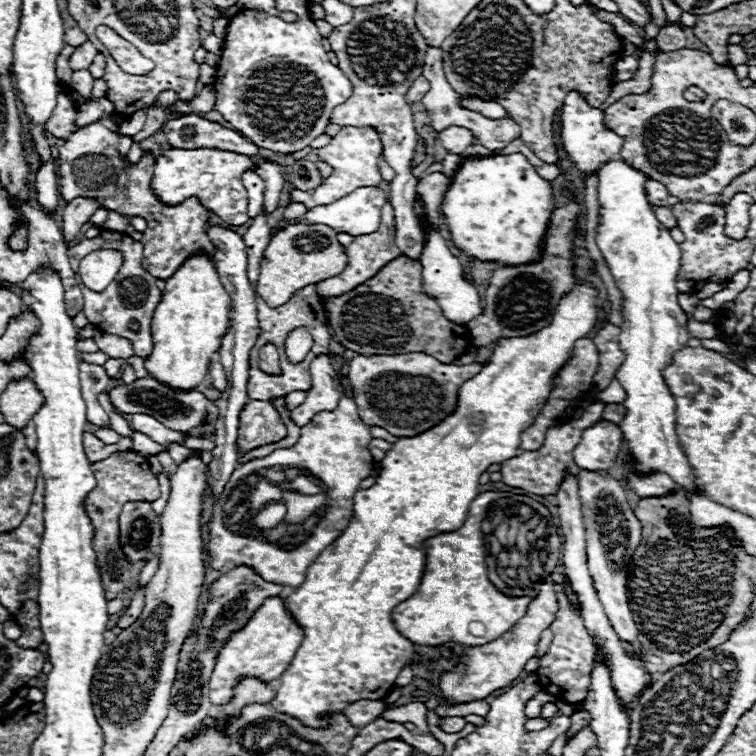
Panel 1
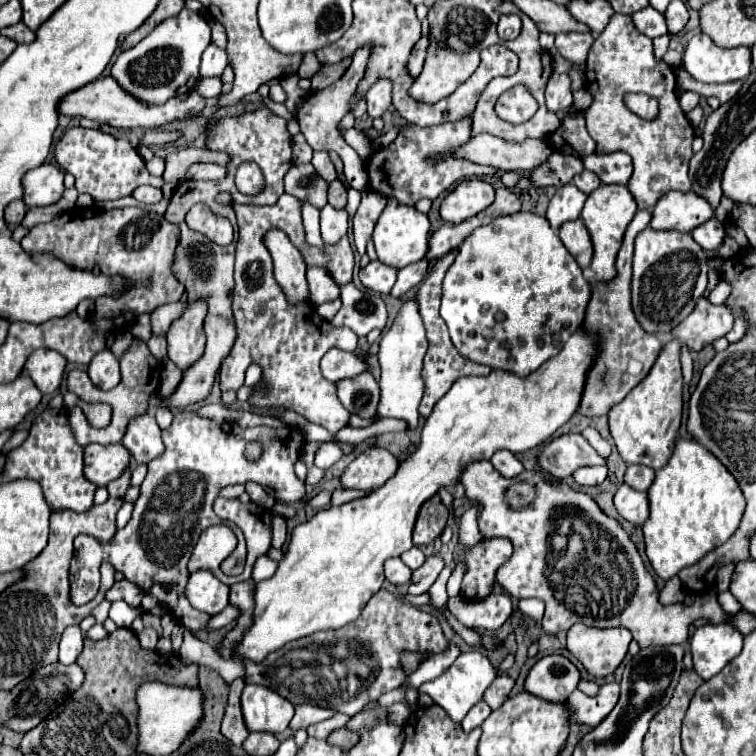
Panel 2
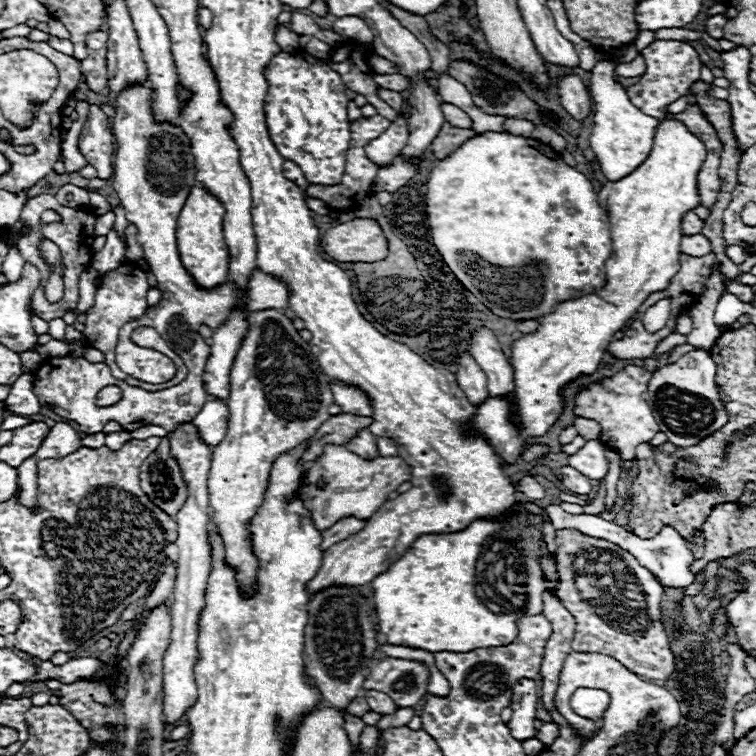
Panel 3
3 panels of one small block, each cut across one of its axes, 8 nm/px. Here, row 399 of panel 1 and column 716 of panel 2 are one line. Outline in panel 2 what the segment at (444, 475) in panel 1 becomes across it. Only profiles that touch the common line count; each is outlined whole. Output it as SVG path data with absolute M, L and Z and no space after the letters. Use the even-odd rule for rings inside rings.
M682 438L678 440L670 462L656 472L648 496L650 496L650 518L642 526L646 556L650 558L654 572L664 582L676 576L682 568L688 568L690 564L702 560L706 552L712 552L714 548L722 546L732 536L732 532L736 532L746 506L742 490L738 488L738 482L726 470L726 466L712 452L702 448L696 440L682 440Z

